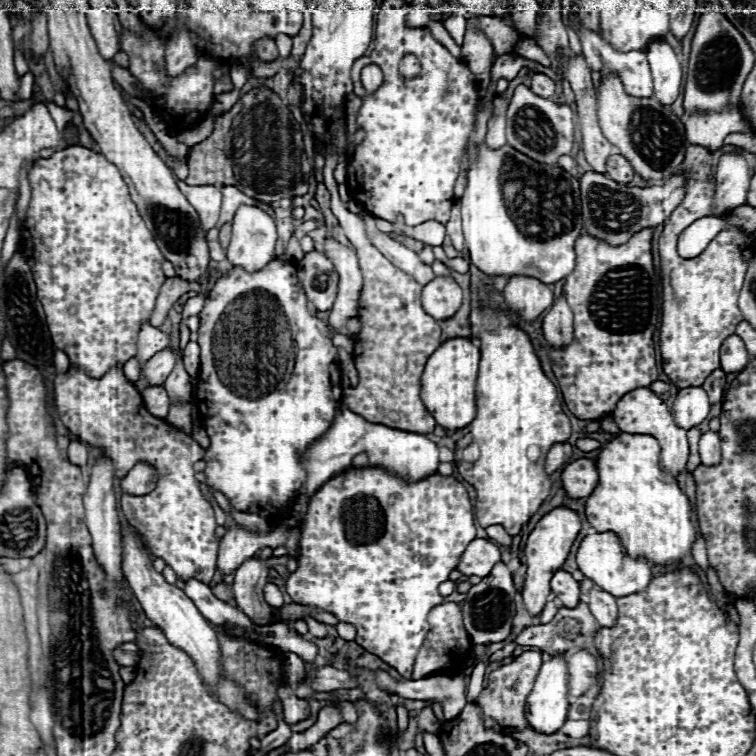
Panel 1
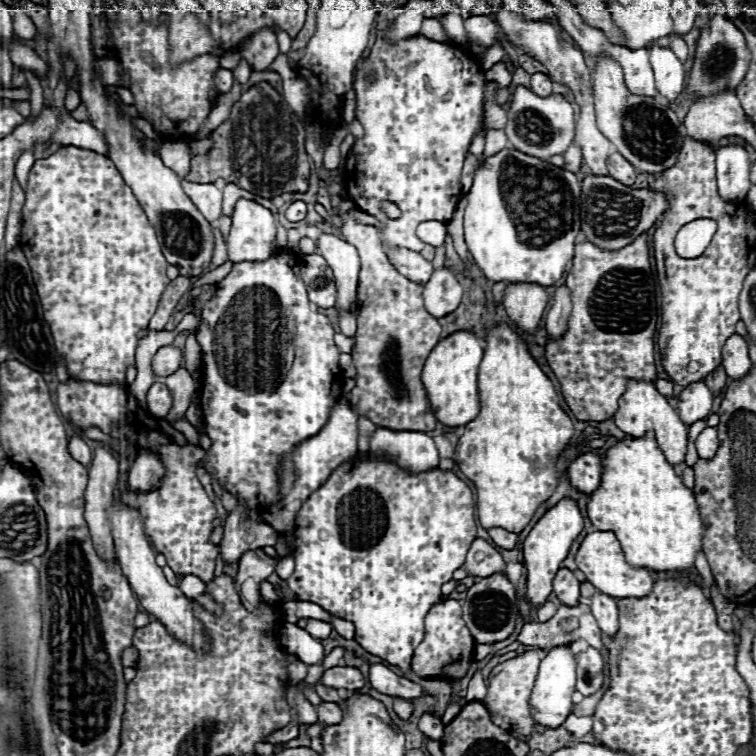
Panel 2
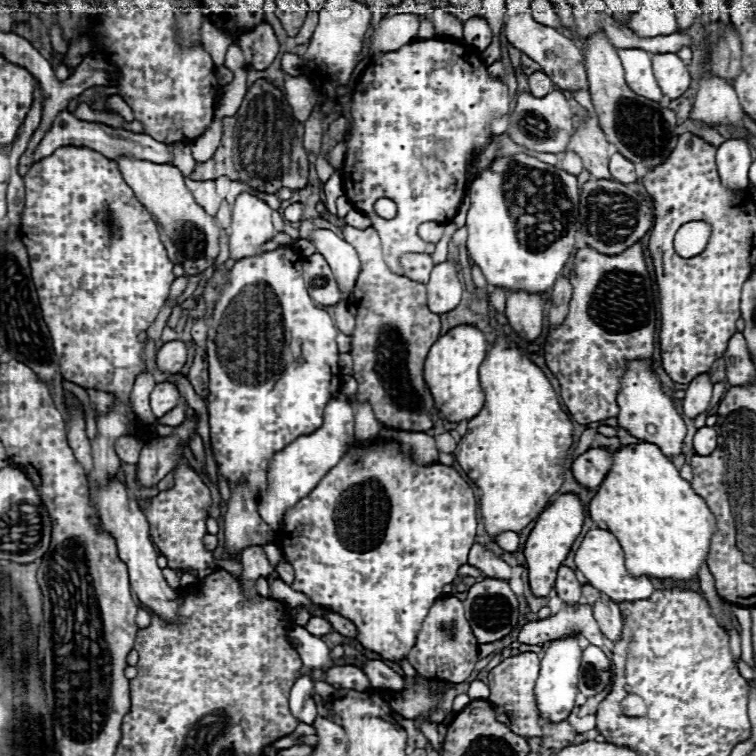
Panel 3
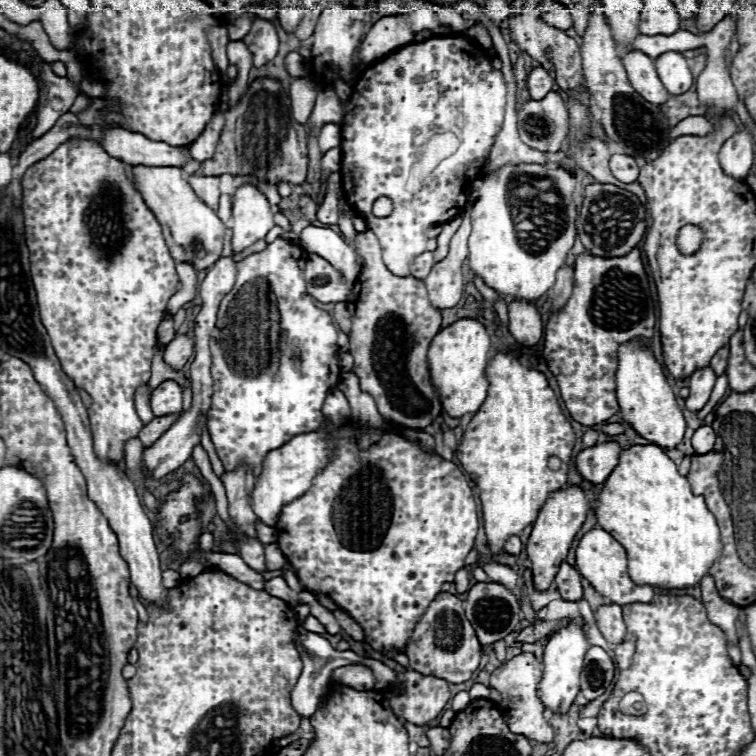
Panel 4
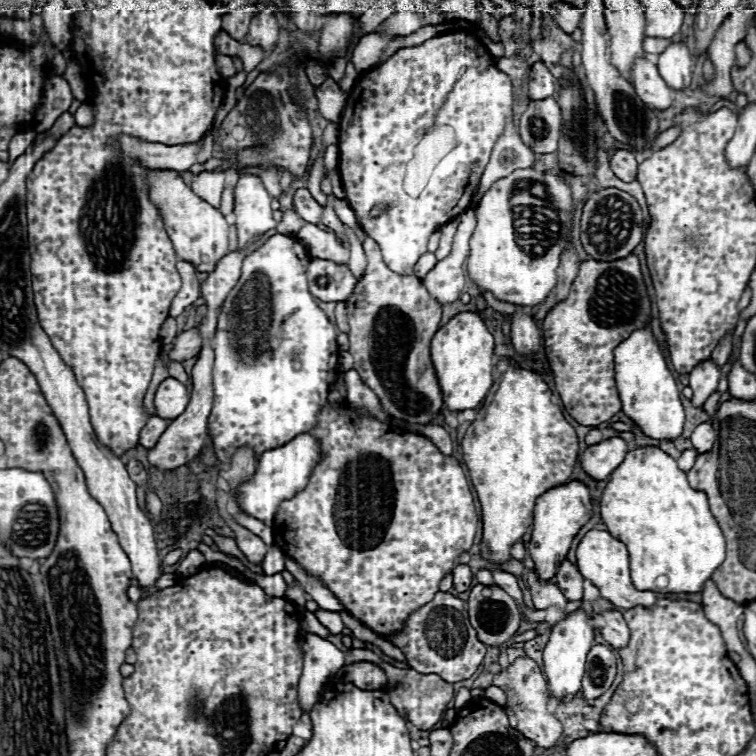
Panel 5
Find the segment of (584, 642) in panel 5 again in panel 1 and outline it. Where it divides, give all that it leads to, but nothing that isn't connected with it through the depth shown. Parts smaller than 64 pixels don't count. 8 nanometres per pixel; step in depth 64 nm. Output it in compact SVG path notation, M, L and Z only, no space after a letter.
M562 654L544 662L534 690L528 694L526 720L538 734L556 734L566 722L568 712L568 670Z

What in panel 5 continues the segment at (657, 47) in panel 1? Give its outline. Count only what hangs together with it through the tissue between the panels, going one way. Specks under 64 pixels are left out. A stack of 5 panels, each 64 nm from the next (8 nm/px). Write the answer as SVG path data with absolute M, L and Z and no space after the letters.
M684 44L668 46L658 60L658 72L672 90L684 90L692 80L692 56Z

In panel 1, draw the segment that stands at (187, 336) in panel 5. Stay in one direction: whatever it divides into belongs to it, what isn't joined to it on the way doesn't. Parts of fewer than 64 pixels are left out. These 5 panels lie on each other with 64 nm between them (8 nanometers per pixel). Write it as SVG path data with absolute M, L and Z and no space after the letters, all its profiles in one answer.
M160 350L142 366L142 378L148 382L148 386L162 386L166 376L174 368L174 362L176 362L176 354L168 350Z

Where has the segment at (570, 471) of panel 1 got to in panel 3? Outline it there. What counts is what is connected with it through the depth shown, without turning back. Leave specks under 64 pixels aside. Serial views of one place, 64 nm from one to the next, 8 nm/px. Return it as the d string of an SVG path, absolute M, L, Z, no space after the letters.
M592 448L572 462L572 474L580 486L594 490L602 484L610 466L612 466L612 452L604 448Z

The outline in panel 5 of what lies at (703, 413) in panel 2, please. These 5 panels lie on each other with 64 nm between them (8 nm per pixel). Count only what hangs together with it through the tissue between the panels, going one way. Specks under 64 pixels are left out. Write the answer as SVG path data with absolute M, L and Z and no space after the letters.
M712 360L698 364L690 372L690 388L694 392L694 396L690 398L692 406L700 408L708 400L708 396L716 390L718 380L720 380L720 368Z

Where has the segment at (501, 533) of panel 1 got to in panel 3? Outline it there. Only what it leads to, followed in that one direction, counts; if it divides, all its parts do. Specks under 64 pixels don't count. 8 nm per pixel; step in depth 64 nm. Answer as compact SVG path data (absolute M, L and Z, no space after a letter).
M502 532L496 536L496 544L506 552L518 550L518 534L516 532Z

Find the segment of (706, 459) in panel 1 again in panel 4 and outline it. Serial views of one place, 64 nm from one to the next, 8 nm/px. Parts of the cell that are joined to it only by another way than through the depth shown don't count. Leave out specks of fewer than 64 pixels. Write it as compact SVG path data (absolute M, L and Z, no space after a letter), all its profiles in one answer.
M700 426L692 436L692 446L696 454L708 454L714 448L714 440L716 440L714 430L710 426Z

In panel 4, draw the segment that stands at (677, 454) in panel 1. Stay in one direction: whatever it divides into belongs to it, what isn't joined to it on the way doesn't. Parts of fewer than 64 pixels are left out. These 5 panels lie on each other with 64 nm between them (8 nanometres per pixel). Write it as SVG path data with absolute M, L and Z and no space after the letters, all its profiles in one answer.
M628 342L620 346L618 352L618 372L616 372L616 398L620 404L620 416L630 424L642 438L654 442L662 450L674 450L684 438L686 422L682 410L678 408L676 394L672 392L666 376L656 362L650 348L640 342Z

